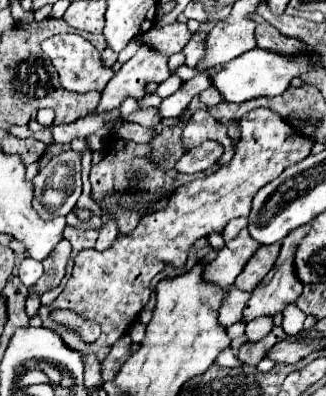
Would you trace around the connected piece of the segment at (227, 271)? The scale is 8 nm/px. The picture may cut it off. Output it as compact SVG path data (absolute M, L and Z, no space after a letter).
M242 229L238 233L238 237L230 239L222 247L218 257L206 267L206 279L216 281L218 285L232 285L234 283L238 273L242 273L246 261L260 247L258 241L254 241L252 237L246 237L246 235L248 235L248 229Z

